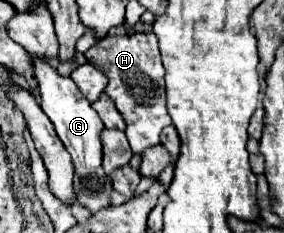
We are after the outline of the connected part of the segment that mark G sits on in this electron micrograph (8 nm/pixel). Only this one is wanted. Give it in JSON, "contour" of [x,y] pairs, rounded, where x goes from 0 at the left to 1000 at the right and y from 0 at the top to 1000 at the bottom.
{"contour":[[[120,249],[120,326],[141,369],[148,412],[148,472],[183,515],[204,592],[232,627],[232,644],[254,670],[261,704],[261,824],[275,850],[275,876],[310,893],[324,918],[338,918],[359,893],[387,893],[387,824],[394,824],[394,773],[373,755],[359,721],[359,601],[352,567],[366,567],[366,532],[352,524],[352,498],[331,481],[310,429],[282,412],[282,386],[268,378],[268,352],[254,335],[211,326],[169,266]]]}

